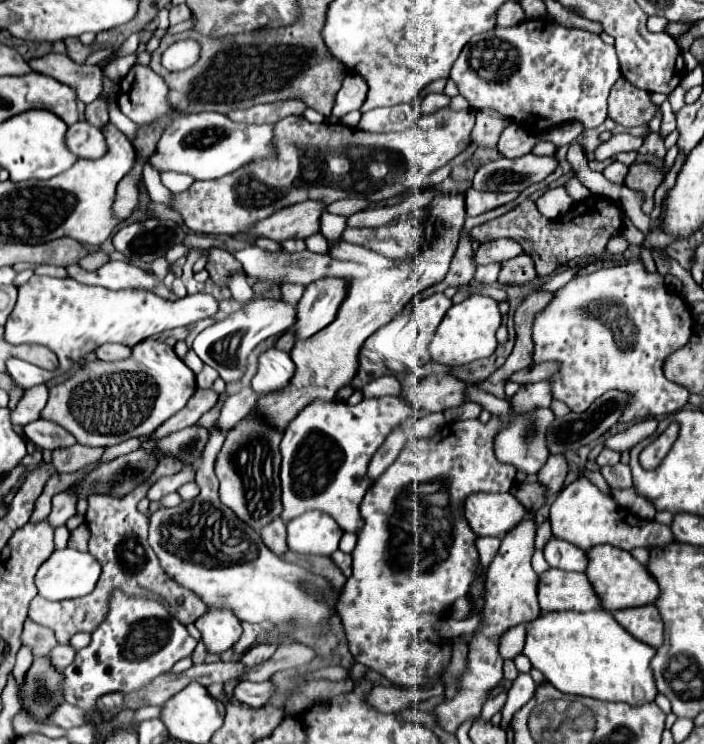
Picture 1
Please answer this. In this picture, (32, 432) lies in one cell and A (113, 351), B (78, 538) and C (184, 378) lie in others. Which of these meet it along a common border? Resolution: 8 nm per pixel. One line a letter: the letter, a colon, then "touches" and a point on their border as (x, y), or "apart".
A: apart
B: apart
C: touches (60, 426)

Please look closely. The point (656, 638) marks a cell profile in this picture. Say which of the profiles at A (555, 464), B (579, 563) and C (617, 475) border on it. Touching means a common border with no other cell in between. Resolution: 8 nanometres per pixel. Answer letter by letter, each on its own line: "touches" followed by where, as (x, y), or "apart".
A: apart
B: apart
C: apart

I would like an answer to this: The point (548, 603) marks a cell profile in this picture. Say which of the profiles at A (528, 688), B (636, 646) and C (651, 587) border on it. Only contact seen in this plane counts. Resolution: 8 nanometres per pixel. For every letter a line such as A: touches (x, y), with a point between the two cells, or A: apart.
A: apart
B: touches (574, 610)
C: touches (596, 590)

